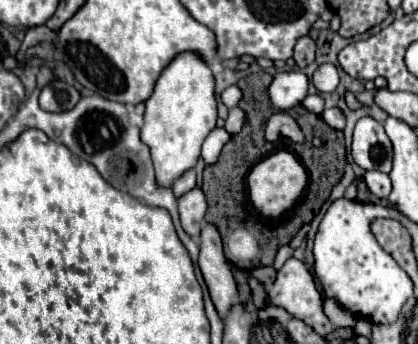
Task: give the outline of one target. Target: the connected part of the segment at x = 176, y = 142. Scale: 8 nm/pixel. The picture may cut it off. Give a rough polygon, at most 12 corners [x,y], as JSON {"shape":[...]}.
{"shape":[[182,52],[146,100],[156,184],[196,166],[216,126],[214,78]]}

